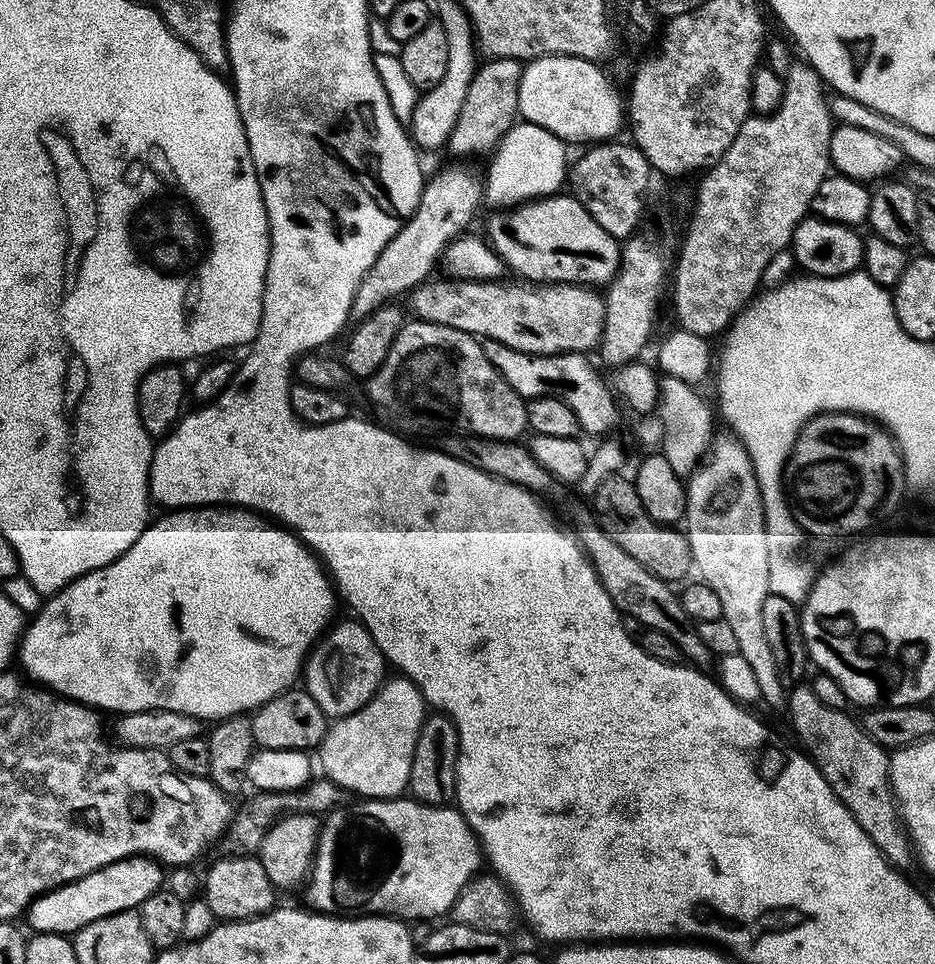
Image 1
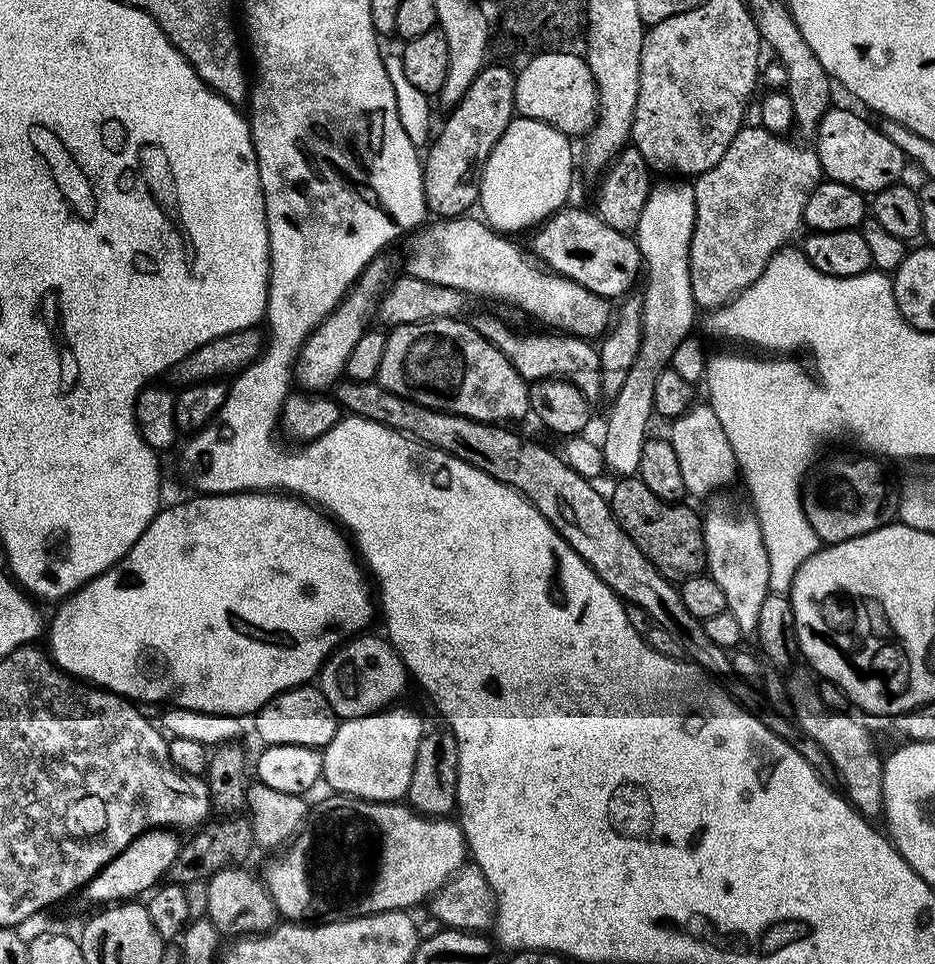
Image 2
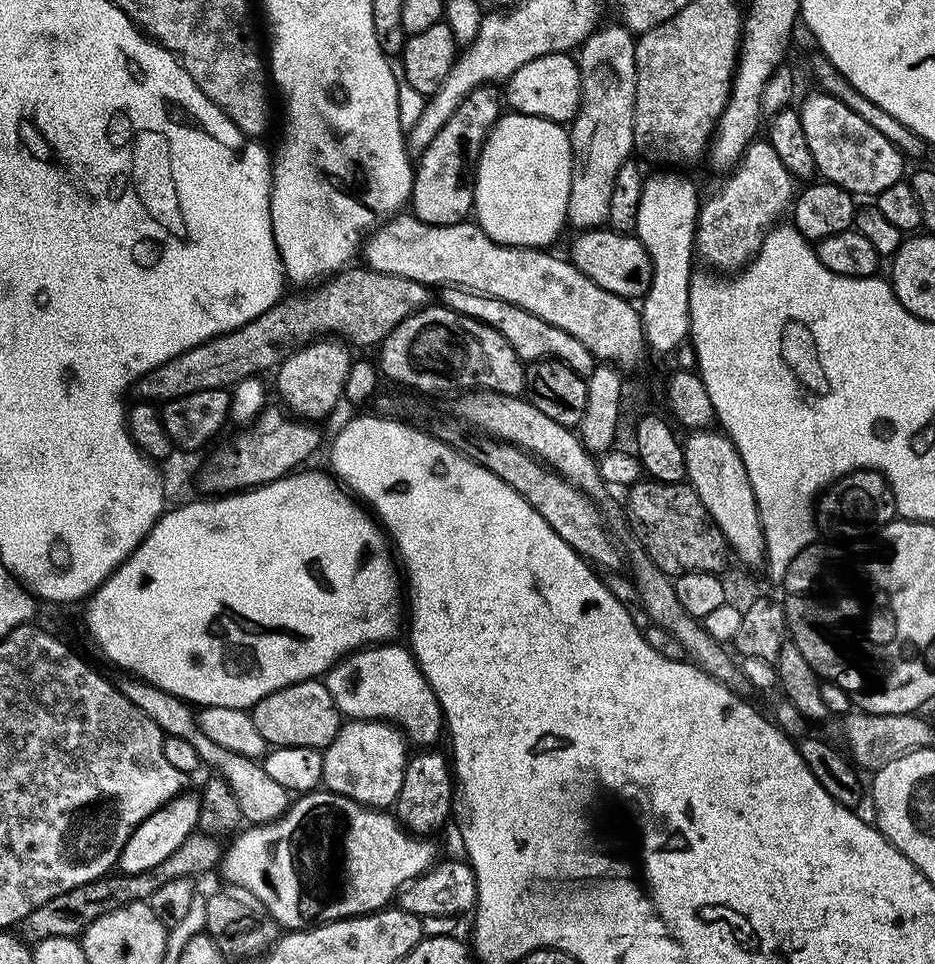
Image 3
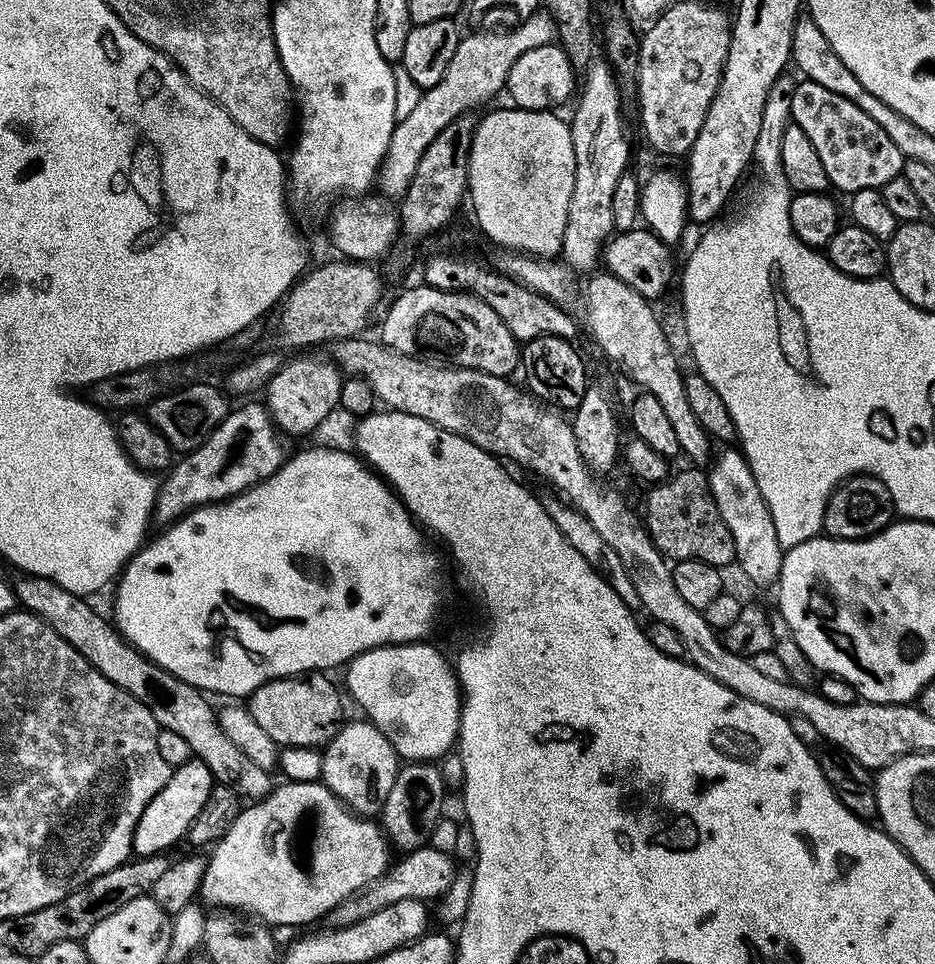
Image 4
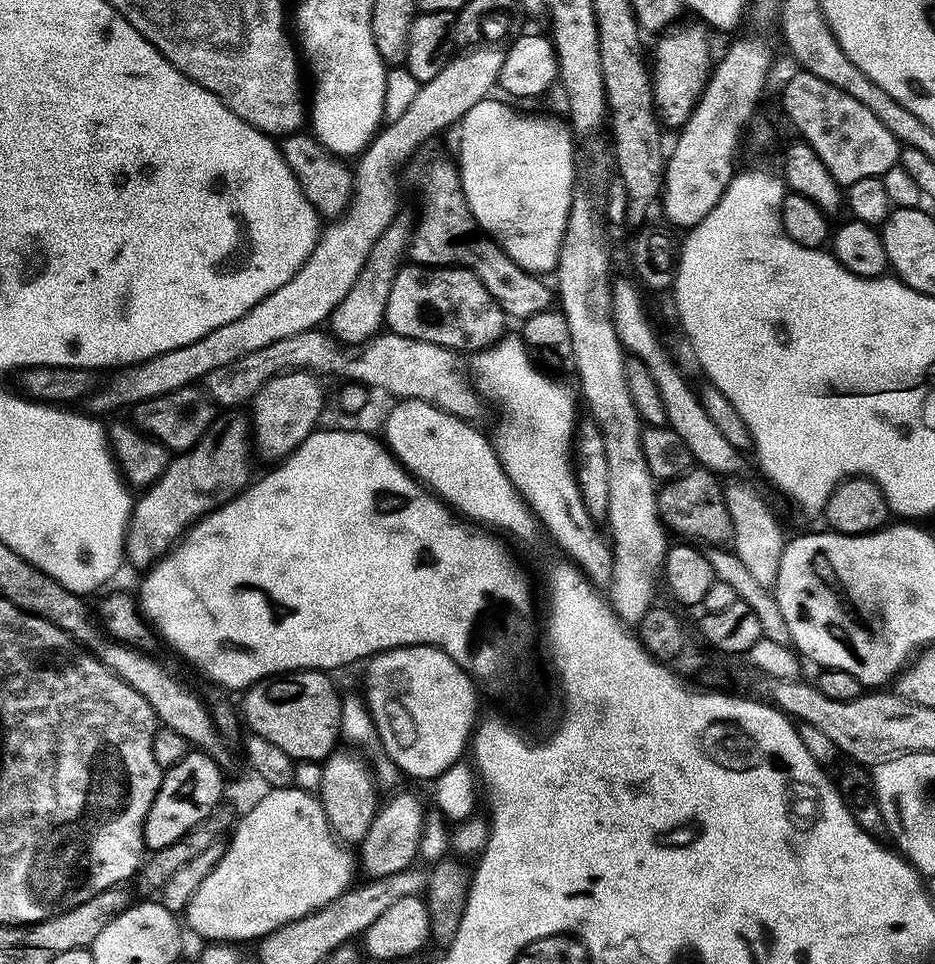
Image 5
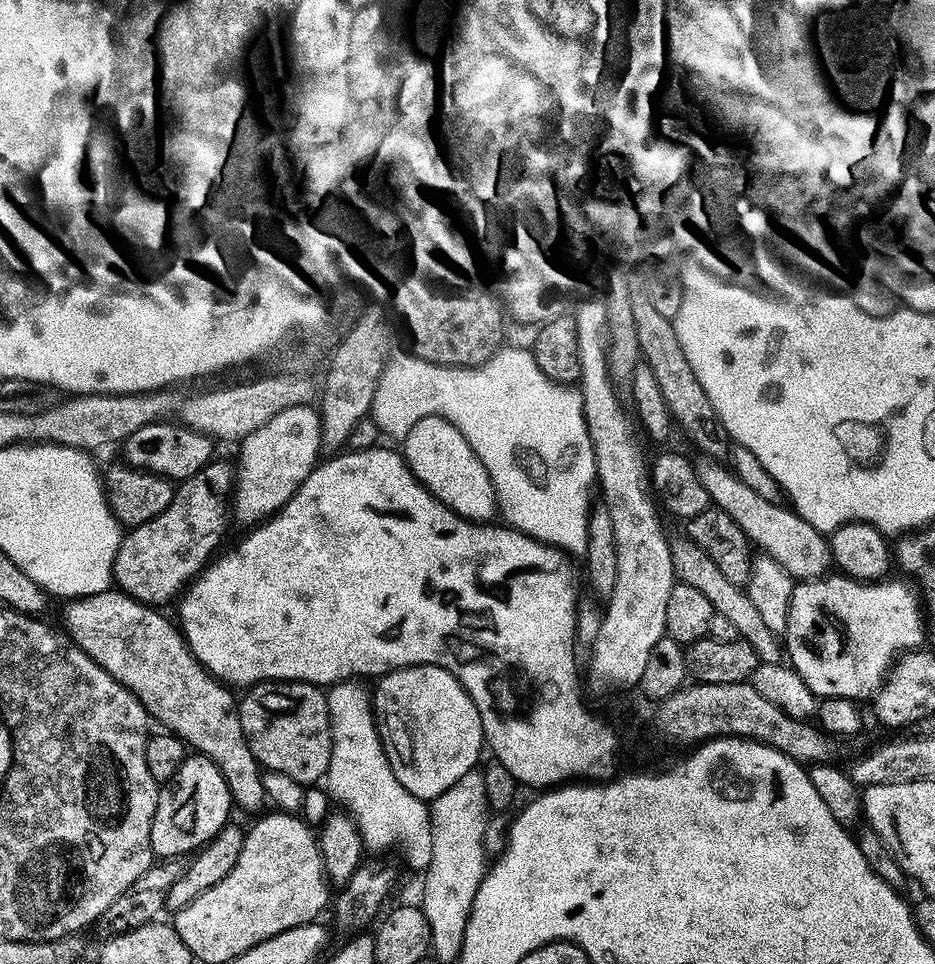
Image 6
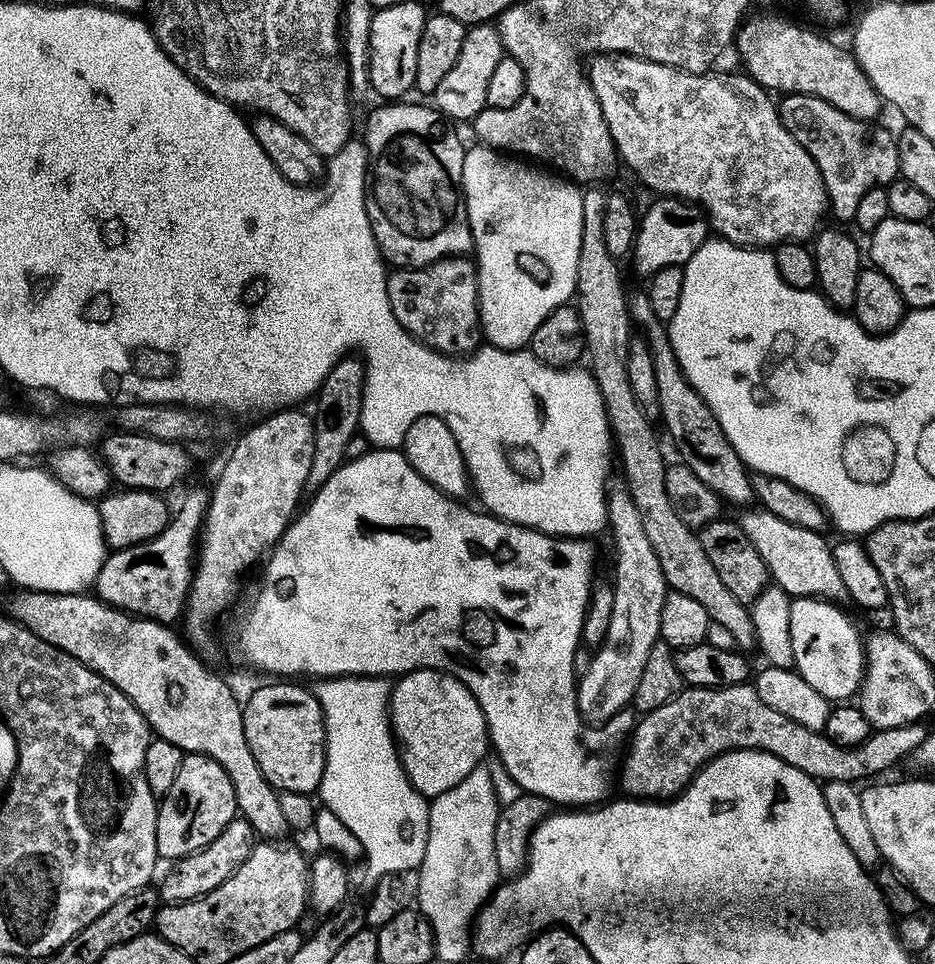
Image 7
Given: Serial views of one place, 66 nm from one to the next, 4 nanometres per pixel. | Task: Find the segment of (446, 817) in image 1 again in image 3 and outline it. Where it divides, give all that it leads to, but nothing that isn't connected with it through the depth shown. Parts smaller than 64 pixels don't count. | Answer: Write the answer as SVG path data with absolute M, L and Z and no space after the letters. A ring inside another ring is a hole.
M329 790L297 795L278 819L245 827L231 840L232 845L223 849L219 871L224 871L229 885L245 888L284 930L304 930L323 920L381 911L397 899L405 884L428 871L437 859L436 848L428 838L407 830L391 811L365 807Z

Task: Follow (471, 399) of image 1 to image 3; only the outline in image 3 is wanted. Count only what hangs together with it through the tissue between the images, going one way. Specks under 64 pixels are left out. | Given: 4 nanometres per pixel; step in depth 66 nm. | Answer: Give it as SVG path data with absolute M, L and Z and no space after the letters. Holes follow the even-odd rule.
M435 306L411 312L402 322L398 322L398 326L394 326L392 333L379 345L379 371L408 388L417 388L420 392L450 392L454 388L495 389L504 395L519 397L525 391L526 364L520 359L514 346L510 346L510 342L506 342L503 334L490 325L465 316L457 309L456 312L452 308L435 308Z

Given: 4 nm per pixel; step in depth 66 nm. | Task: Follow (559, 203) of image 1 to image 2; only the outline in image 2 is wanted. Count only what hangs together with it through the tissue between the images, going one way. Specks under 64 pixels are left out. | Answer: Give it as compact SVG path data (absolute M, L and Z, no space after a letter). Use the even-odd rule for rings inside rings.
M566 206L542 222L531 235L529 251L537 261L549 271L572 279L600 298L614 300L624 295L637 278L639 281L643 261L635 239L606 226L591 209Z

